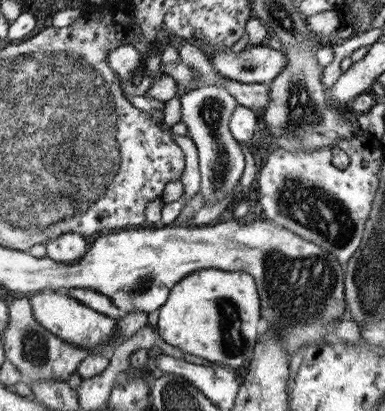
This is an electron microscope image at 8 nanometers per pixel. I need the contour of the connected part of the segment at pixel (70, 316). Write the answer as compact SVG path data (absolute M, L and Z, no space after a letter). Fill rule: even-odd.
M41 291L27 295L28 303L32 308L34 321L40 324L40 327L54 337L71 343L72 346L78 346L88 351L94 351L98 345L108 340L113 340L116 335L117 320L102 315L89 307L81 305L76 301L67 297L64 292L59 291Z

